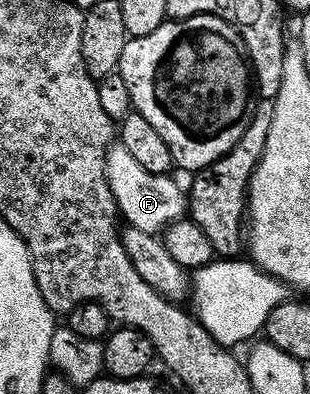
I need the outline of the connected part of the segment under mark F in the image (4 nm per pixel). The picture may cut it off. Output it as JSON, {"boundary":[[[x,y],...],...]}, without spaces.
{"boundary":[[[112,141],[107,150],[105,162],[109,188],[113,192],[113,200],[117,204],[122,221],[133,228],[141,228],[141,232],[158,235],[166,230],[168,224],[184,217],[189,206],[189,198],[174,182],[171,174],[154,174],[147,171],[135,157],[125,149],[125,144]]]}

